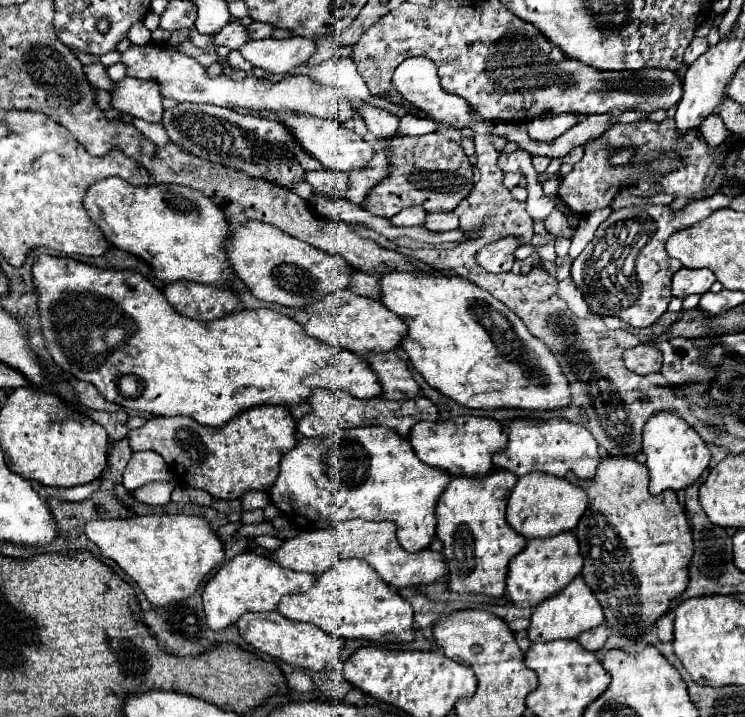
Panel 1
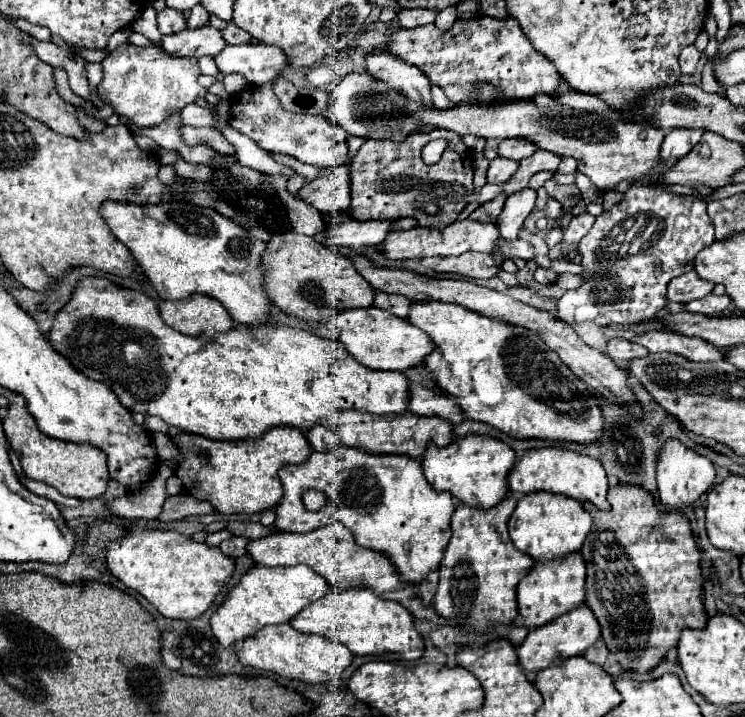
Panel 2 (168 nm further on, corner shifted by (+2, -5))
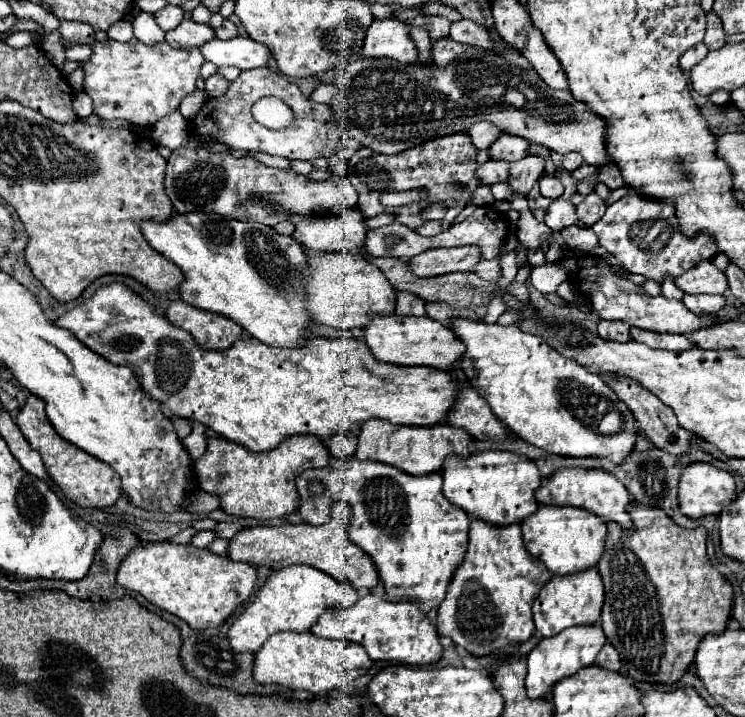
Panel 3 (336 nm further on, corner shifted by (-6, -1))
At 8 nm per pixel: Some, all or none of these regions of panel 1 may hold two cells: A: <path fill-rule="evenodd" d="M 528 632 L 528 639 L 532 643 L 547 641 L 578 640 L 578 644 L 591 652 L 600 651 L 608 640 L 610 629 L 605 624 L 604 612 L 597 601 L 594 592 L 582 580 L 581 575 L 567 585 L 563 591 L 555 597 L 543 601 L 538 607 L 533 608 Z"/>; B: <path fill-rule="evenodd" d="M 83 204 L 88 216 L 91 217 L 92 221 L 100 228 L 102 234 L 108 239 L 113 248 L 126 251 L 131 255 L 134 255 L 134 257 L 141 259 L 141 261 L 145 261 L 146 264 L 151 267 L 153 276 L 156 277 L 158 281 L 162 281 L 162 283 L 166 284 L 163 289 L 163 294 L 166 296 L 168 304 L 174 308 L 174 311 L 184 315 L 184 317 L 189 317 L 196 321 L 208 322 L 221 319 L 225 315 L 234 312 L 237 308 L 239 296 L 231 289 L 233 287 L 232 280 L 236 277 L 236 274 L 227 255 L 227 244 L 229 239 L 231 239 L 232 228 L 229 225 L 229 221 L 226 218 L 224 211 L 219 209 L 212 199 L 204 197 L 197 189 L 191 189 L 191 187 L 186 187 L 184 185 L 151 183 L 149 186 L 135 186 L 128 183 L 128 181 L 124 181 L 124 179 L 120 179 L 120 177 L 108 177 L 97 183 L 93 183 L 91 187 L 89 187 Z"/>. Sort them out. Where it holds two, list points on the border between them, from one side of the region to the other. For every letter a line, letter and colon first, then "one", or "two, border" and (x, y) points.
A: two, border (604, 624), (586, 630), (577, 639)
B: two, border (166, 284), (175, 280), (187, 279), (212, 284), (220, 288), (230, 288)

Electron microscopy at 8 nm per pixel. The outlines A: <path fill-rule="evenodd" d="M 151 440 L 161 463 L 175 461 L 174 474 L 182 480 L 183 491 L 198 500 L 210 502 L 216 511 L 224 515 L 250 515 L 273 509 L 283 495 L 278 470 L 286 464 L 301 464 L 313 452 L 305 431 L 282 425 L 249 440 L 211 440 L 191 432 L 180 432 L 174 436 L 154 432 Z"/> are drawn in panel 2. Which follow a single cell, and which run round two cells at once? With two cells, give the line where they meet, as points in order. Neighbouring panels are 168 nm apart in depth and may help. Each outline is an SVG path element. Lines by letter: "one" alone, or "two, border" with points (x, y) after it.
A: one

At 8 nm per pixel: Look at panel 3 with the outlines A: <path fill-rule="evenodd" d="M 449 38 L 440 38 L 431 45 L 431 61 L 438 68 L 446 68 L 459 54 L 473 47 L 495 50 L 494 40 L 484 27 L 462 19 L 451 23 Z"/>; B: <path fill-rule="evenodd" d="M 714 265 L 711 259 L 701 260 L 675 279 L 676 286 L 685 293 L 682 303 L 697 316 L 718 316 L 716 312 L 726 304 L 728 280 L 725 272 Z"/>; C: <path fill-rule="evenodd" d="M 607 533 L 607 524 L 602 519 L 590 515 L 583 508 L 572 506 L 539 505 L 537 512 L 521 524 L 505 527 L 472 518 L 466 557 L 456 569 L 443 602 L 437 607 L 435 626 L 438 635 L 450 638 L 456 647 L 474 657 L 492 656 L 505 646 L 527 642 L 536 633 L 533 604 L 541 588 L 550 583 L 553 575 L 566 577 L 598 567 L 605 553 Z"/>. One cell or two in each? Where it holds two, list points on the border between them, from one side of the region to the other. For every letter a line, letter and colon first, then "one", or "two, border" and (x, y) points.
A: two, border (449, 36), (459, 43), (466, 43), (472, 47)
B: two, border (685, 293), (705, 293), (725, 295)
C: two, border (521, 524), (520, 531), (524, 547), (552, 575)

